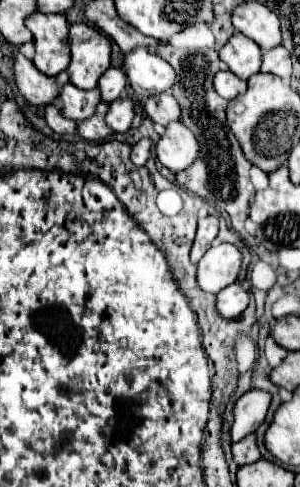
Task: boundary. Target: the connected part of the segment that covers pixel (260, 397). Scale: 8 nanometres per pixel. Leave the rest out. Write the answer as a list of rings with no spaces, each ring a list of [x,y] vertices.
[[[249,390],[245,392],[233,408],[233,416],[235,422],[231,426],[231,440],[237,442],[241,438],[245,438],[245,434],[255,432],[255,428],[259,428],[267,416],[271,404],[271,394],[265,390]]]

